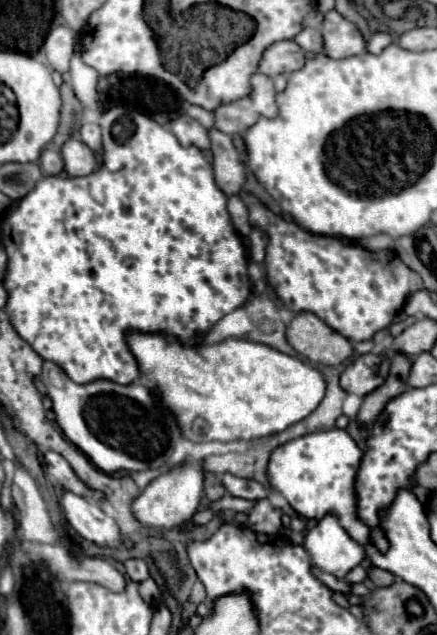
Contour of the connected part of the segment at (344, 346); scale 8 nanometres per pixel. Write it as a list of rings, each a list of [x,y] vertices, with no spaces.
[[[298,313],[286,327],[288,343],[320,365],[342,365],[352,355],[352,343],[330,329],[314,313]]]

